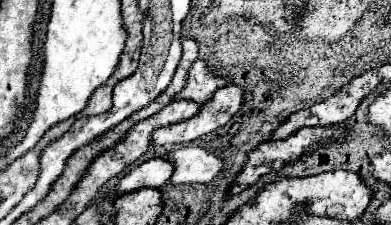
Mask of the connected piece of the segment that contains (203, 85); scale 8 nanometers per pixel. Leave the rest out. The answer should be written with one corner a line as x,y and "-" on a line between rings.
198,59
190,69
184,91
180,91
176,95
176,99
192,99
196,103
206,103
206,101
212,99
212,95
218,87
224,87
224,85
230,85
230,83
232,81
220,77
218,73
214,73
212,67
208,67
202,59

